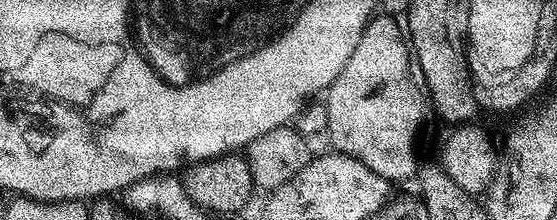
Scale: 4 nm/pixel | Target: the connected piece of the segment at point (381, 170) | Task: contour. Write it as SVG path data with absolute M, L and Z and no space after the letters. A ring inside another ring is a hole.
M375 16L367 23L361 40L357 40L357 48L353 48L353 56L349 56L349 64L341 68L337 80L325 91L327 107L326 133L331 134L331 142L340 154L361 160L365 168L373 168L377 176L386 182L398 184L406 178L414 179L421 165L419 158L419 129L423 126L423 117L429 114L429 99L423 85L423 73L411 53L411 43L404 27L399 26L394 17Z

